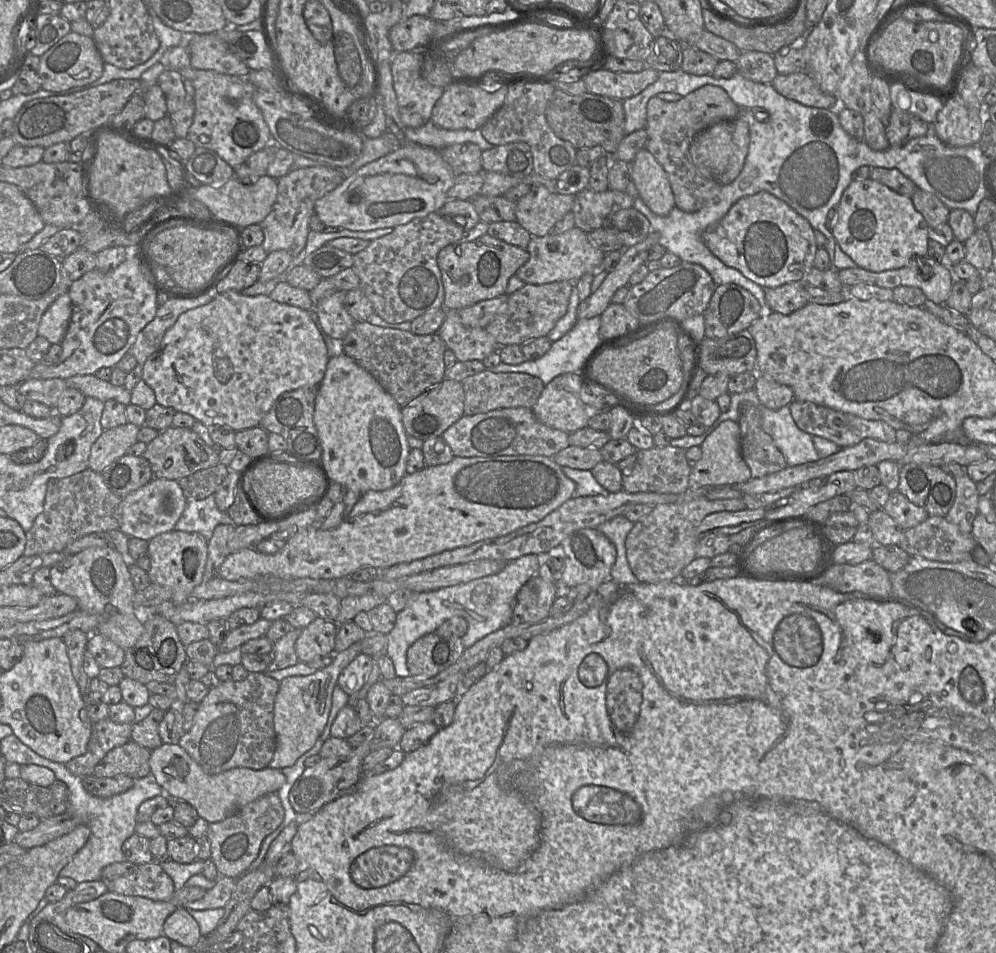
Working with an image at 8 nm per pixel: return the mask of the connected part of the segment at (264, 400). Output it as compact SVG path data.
M229 290L218 293L211 302L190 309L178 317L175 324L166 331L158 350L149 356L143 364L142 379L154 391L158 404L173 408L176 412L187 413L207 427L228 426L237 432L259 426L261 420L281 394L305 386L319 386L324 378L329 358L322 332L318 328L317 320L312 312L276 302L268 295L245 296L238 291Z

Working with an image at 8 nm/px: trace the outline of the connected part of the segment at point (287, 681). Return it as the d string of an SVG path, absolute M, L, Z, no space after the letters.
M361 641L352 644L346 650L334 653L330 665L307 676L290 676L279 682L274 702L274 729L276 749L269 768L290 767L308 750L323 732L332 704L332 693L343 669L361 653Z

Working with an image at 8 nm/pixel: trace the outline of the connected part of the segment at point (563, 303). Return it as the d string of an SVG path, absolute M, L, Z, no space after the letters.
M555 281L546 284L525 284L519 290L508 295L494 318L486 325L485 330L495 339L499 347L516 344L547 336L557 321L565 315L569 298L575 282Z

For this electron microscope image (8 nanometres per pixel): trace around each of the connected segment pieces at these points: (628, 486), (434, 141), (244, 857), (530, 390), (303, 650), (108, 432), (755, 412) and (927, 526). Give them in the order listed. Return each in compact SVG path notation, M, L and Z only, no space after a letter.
M653 446L649 449L636 450L616 465L622 475L622 490L627 493L680 494L690 488L689 476L692 468L686 460L686 450L680 447Z
M430 120L418 128L406 127L405 141L432 147L437 150L452 144L466 142L478 145L482 151L491 149L494 146L483 137L481 129L449 130L436 126Z
M277 792L263 795L248 803L226 819L209 823L207 837L211 844L211 860L219 875L238 879L258 857L264 839L282 823L284 809Z
M487 369L467 377L462 382L464 391L464 414L474 415L501 408L531 408L537 402L545 384L536 376L519 373L493 373Z
M320 617L301 630L295 642L295 652L299 662L308 663L317 656L334 653L335 622Z
M127 422L115 428L106 429L93 443L88 468L102 473L138 441L140 427Z
M750 402L740 404L740 417L738 421L741 435L741 455L751 471L752 478L761 478L781 471L787 467L786 460L775 445L772 437L762 429L762 418L759 410Z
M928 516L917 526L905 530L899 543L910 557L952 563L972 560L976 545L972 534L963 534L942 516Z

